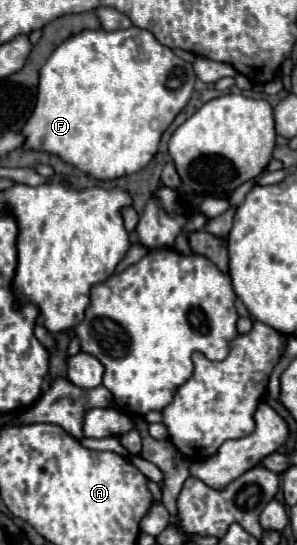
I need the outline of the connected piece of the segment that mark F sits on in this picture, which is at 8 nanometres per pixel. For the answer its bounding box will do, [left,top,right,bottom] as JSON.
[19,27,195,181]

